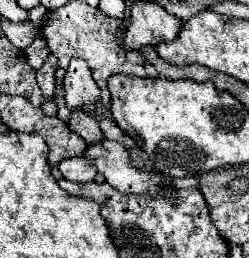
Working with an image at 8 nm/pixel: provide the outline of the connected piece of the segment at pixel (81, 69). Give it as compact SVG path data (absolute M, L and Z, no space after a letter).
M73 58L69 62L63 90L65 90L65 102L71 110L75 108L93 110L101 98L99 86L91 76L89 66L81 58Z

